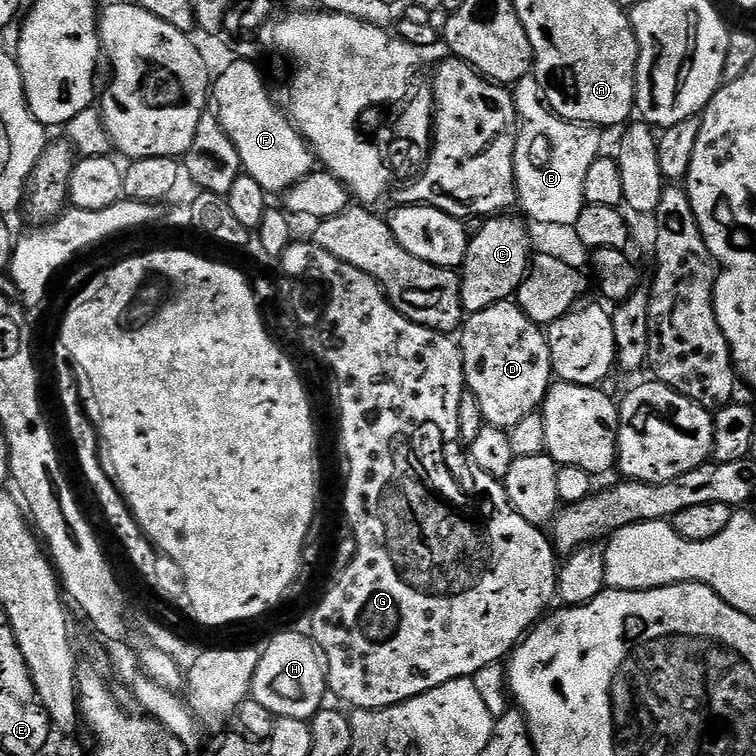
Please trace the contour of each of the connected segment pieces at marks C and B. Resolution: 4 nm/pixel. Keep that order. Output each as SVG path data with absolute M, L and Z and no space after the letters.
M516 214L485 219L481 223L484 225L469 239L468 253L459 273L460 301L465 313L481 312L495 304L511 301L520 291L520 283L528 272L534 249L528 237L529 225L519 215L512 215Z
M531 75L523 76L515 84L514 99L518 121L516 198L519 207L524 207L523 215L533 225L549 224L552 228L571 229L578 222L578 214L585 206L582 186L586 182L586 174L602 152L601 133L587 124L561 120L549 111L543 99L534 94L534 80Z

